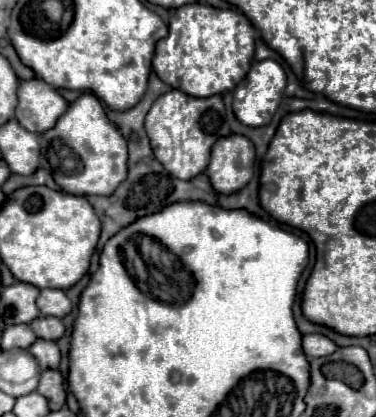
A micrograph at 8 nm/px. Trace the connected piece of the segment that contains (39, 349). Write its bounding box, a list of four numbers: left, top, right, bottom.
[28,339,60,369]

